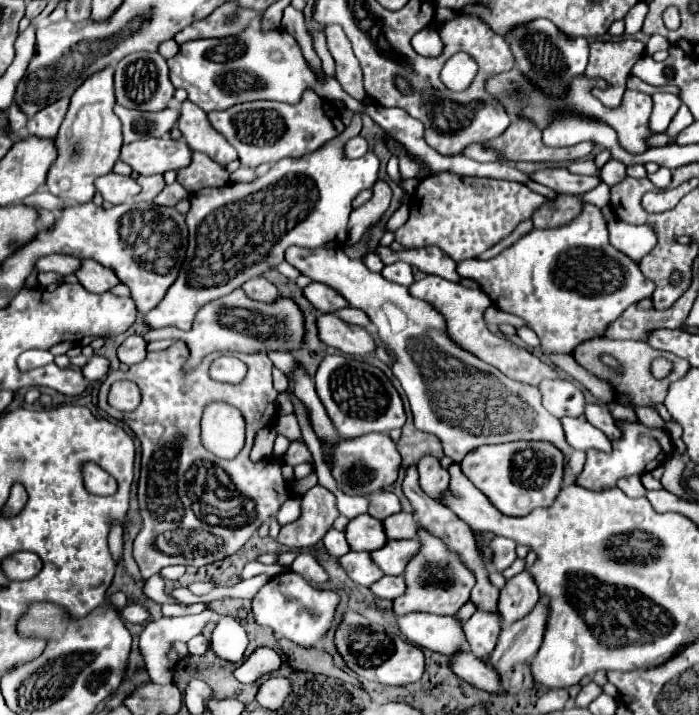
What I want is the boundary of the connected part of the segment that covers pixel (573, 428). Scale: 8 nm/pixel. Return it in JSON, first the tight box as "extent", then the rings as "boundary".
{"extent":[561,416,609,452],"boundary":[[[565,416],[565,418],[561,418],[561,424],[563,424],[563,430],[565,430],[567,442],[575,450],[585,452],[589,448],[597,448],[597,450],[609,452],[609,438],[601,430],[593,428],[583,416],[577,416],[577,418]]]}

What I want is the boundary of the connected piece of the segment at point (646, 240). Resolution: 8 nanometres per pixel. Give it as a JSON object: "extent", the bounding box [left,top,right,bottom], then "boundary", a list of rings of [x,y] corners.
{"extent":[607,217,657,260],"boundary":[[[614,217],[607,223],[607,228],[611,244],[633,260],[641,260],[657,244],[657,234],[651,224],[627,224]]]}

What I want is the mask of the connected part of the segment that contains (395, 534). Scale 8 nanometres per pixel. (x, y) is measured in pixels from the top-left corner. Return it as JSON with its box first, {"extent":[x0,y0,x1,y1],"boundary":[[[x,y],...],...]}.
{"extent":[383,512,419,540],"boundary":[[[397,512],[389,516],[383,524],[385,524],[385,534],[389,536],[389,540],[415,538],[419,532],[419,522],[415,520],[415,514],[411,512]]]}

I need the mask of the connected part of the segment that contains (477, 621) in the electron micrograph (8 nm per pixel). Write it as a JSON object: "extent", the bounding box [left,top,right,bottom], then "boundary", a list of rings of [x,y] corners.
{"extent":[463,610,503,658],"boundary":[[[477,610],[463,624],[463,630],[465,630],[471,652],[477,658],[487,658],[495,650],[501,628],[503,628],[503,624],[501,624],[501,614],[499,612]]]}

